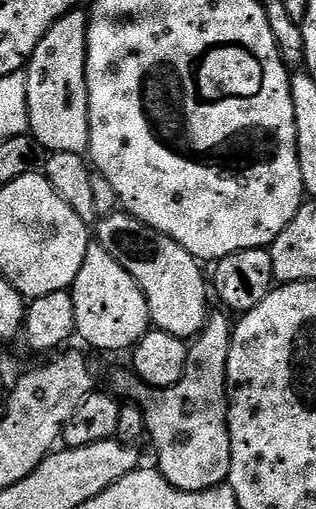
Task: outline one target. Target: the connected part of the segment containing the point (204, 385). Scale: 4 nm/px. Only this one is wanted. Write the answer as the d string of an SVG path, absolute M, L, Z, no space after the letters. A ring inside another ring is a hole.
M214 312L206 321L204 331L189 345L187 367L178 385L172 385L170 389L154 389L136 375L124 377L117 373L113 377L113 385L118 389L116 392L145 411L147 433L151 441L153 437L153 445L157 448L159 472L175 488L188 493L224 486L229 479L231 435L227 355L234 322L221 313Z

